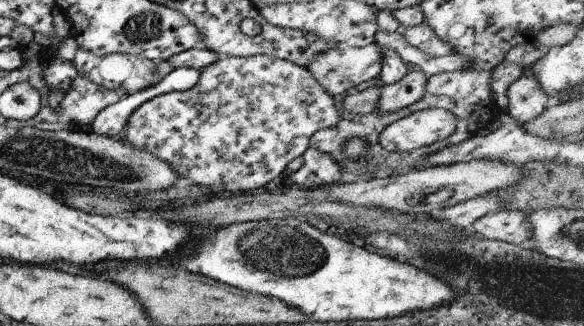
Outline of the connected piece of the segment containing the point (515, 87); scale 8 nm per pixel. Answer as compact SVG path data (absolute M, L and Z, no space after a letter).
M524 66L522 76L508 86L506 96L508 96L506 112L521 125L540 116L550 105L549 96L540 88L528 66Z

